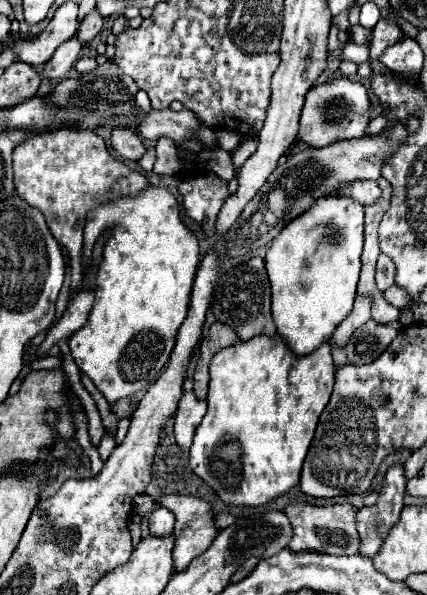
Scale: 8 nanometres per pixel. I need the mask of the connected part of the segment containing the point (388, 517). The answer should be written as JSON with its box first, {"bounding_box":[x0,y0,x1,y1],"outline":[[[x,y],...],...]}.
{"bounding_box":[357,466,405,558],"outline":[[[403,466],[389,468],[379,498],[373,506],[357,512],[357,532],[361,538],[359,554],[373,558],[383,546],[389,530],[399,522],[405,494],[405,472]]]}

